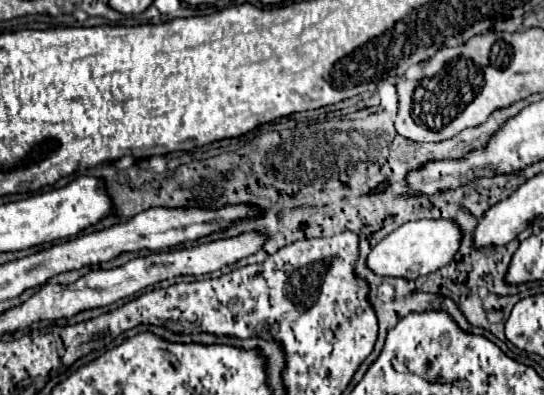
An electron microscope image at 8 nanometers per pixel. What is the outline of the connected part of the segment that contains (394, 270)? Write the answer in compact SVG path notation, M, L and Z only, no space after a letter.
M415 220L385 236L367 256L367 266L383 278L415 280L445 266L459 248L459 228L449 220Z

